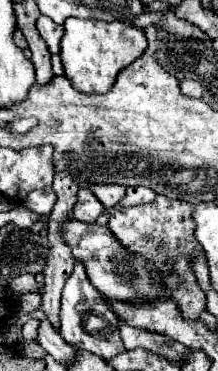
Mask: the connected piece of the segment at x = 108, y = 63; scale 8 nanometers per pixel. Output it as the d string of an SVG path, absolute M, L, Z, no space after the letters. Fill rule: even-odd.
M66 19L62 37L62 65L64 75L78 91L106 93L114 85L116 75L134 63L146 51L146 37L142 29L132 23L102 23L94 19Z

